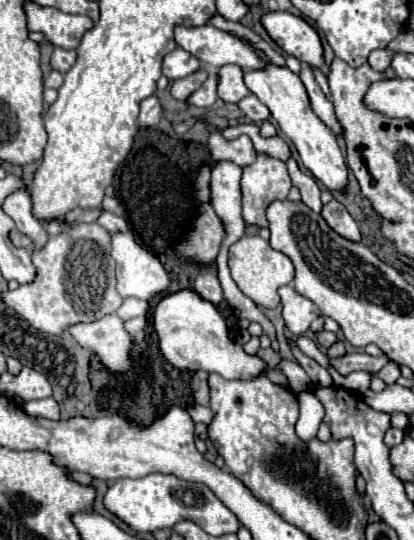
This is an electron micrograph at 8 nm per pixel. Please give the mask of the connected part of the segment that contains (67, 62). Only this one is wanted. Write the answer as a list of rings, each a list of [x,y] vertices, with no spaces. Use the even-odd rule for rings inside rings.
[[[55,48],[53,56],[51,56],[51,66],[53,66],[53,70],[59,70],[61,74],[65,74],[75,64],[75,58],[77,58],[75,50]]]

